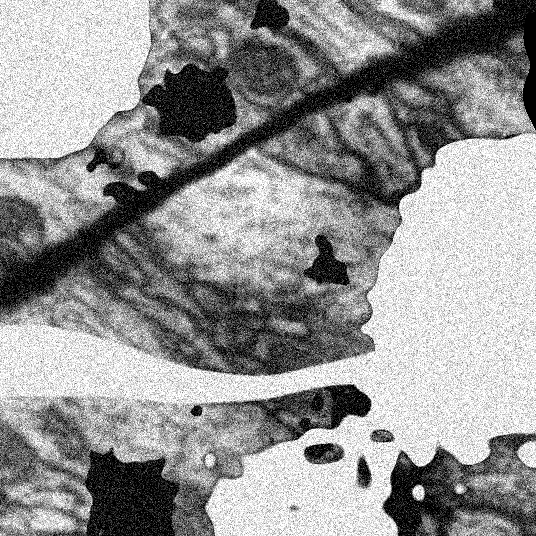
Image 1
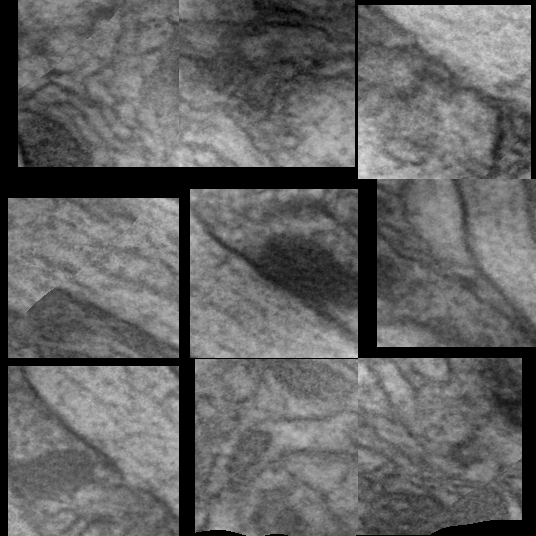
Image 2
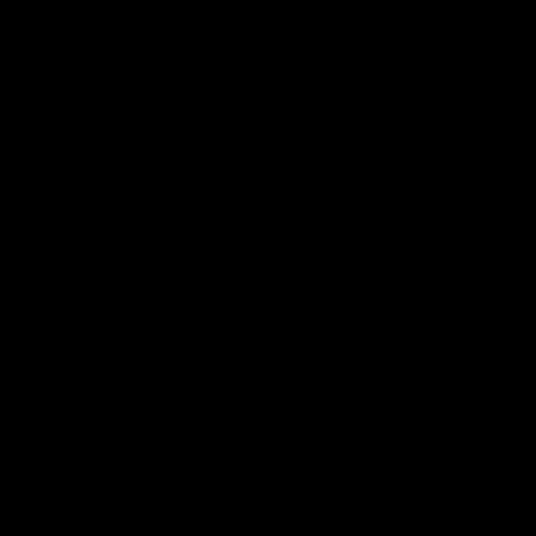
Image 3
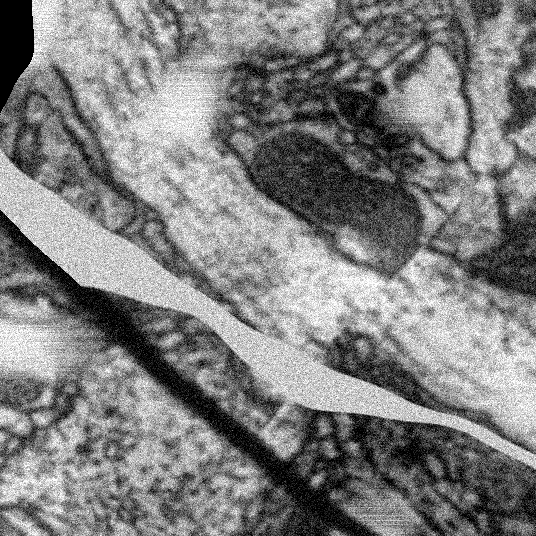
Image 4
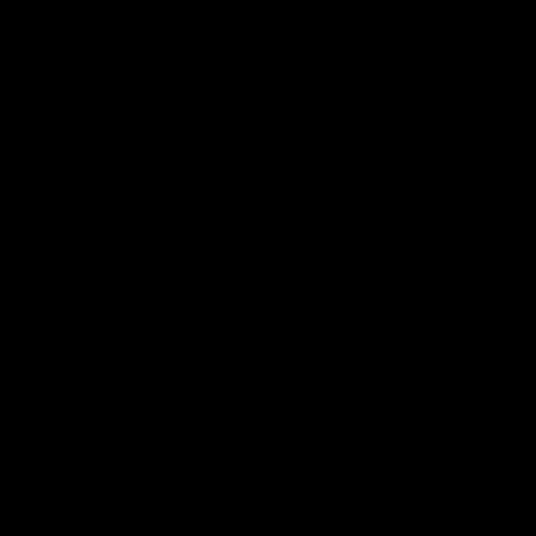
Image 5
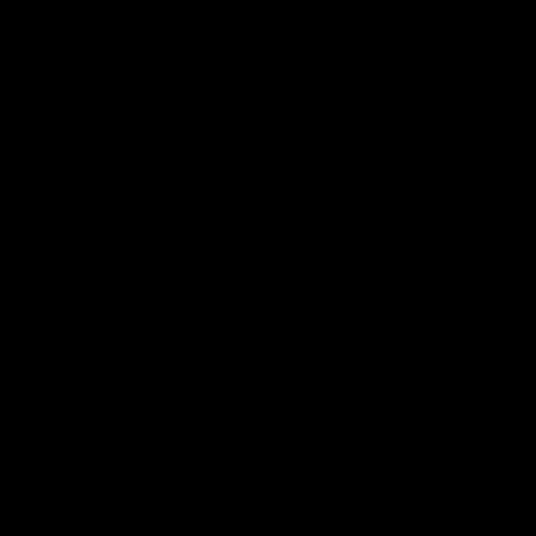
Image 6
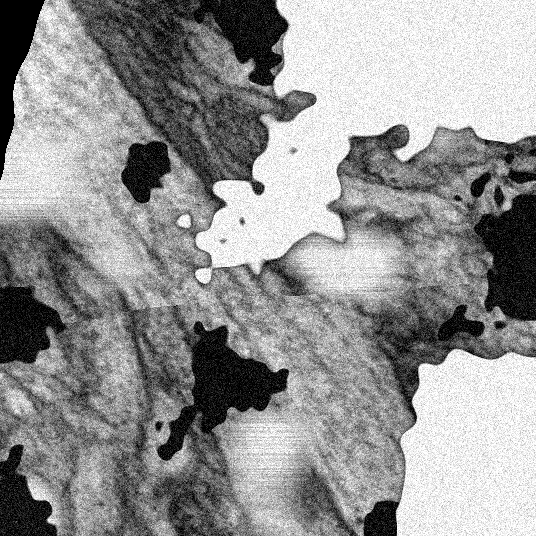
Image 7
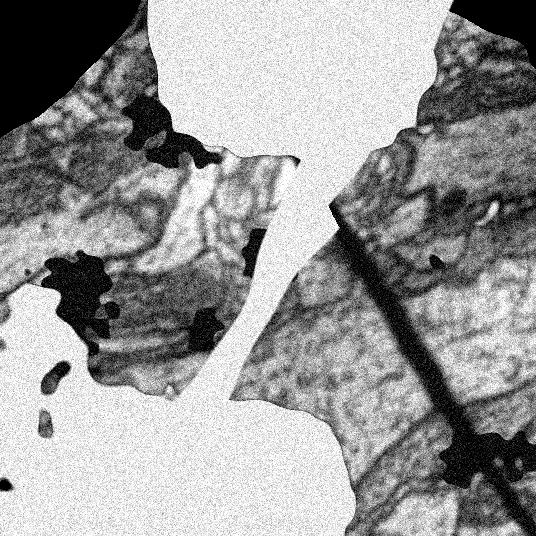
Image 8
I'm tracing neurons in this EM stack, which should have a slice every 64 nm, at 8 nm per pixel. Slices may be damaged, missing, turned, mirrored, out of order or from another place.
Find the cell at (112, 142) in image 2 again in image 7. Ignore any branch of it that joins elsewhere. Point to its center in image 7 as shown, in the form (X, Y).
(502, 169)

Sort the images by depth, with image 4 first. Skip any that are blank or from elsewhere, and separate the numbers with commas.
4, 2, 7, 8, 1

